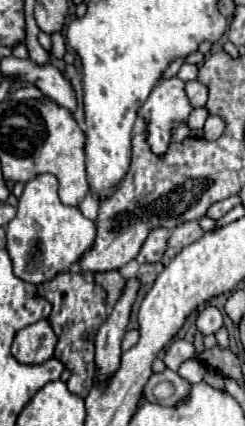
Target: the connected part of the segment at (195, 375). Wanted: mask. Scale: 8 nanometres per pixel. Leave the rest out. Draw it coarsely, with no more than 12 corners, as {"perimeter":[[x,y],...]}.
{"perimeter":[[186,360],[178,374],[190,384],[202,382],[204,368],[198,360]]}

